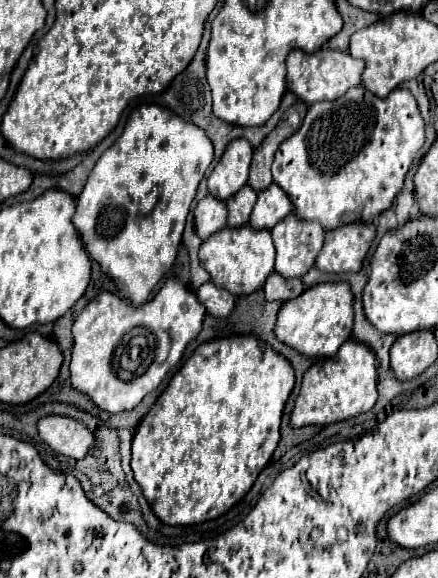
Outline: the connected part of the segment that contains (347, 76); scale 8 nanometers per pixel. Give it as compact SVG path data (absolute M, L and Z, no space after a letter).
M321 48L313 54L307 54L303 50L291 50L291 54L287 56L287 88L305 104L335 100L343 96L349 88L361 84L363 70L365 70L363 60L353 58L349 52Z

